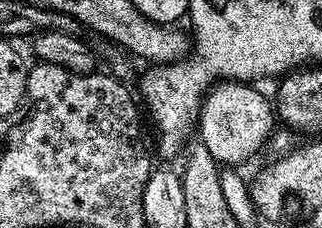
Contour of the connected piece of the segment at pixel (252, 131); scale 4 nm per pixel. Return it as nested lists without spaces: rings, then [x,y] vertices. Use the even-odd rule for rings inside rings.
[[[219,81],[202,99],[196,126],[200,144],[222,167],[242,167],[268,145],[276,129],[276,109],[270,101],[245,81]]]

